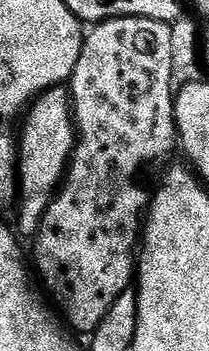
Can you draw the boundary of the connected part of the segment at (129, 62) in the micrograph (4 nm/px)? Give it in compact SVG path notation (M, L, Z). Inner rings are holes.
M118 17L112 21L98 22L92 29L95 30L92 33L88 32L84 36L83 50L77 59L77 67L73 71L69 82L69 96L77 134L75 149L71 153L71 160L63 178L63 184L60 185L58 193L52 197L49 207L39 224L39 231L33 237L33 241L35 241L35 265L39 268L40 279L47 284L47 289L51 292L52 298L50 297L50 300L54 302L57 309L57 304L59 304L60 310L58 309L58 312L65 318L66 324L76 334L84 333L84 335L94 333L101 323L101 319L105 319L109 307L113 307L113 303L117 303L117 299L126 289L132 288L133 278L137 273L137 242L141 237L141 226L145 220L145 210L149 205L149 193L143 190L143 185L139 182L139 176L142 175L143 168L150 161L159 161L162 157L169 156L171 148L176 148L177 145L175 93L171 84L171 76L173 75L173 50L171 44L173 35L171 34L171 25L165 21L154 21L144 17Z

